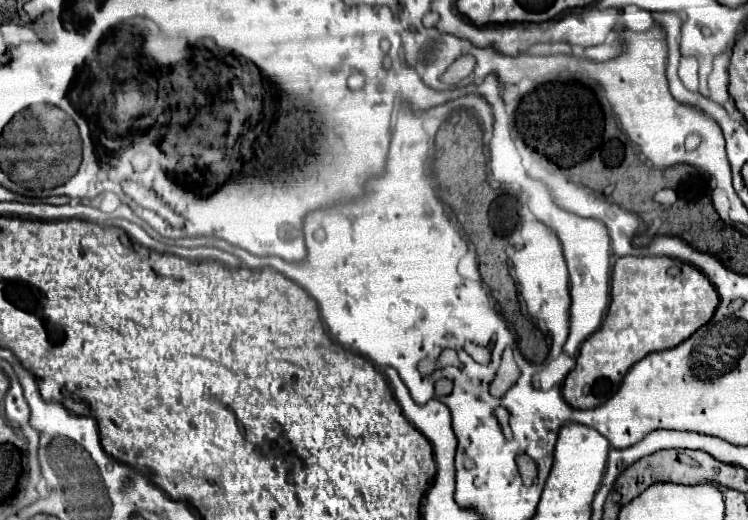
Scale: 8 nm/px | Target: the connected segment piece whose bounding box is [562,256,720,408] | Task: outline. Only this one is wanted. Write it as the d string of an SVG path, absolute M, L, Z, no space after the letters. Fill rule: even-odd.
M622 256L618 258L614 264L614 274L612 274L610 310L600 330L582 344L580 356L576 358L576 366L566 376L564 386L562 386L564 400L574 408L596 408L604 404L618 392L632 364L636 364L640 358L644 358L650 352L678 346L680 342L684 342L688 336L692 336L700 326L704 326L712 318L718 304L720 304L720 296L716 292L716 286L708 282L708 276L692 264L686 264L686 262L668 258L668 256Z

